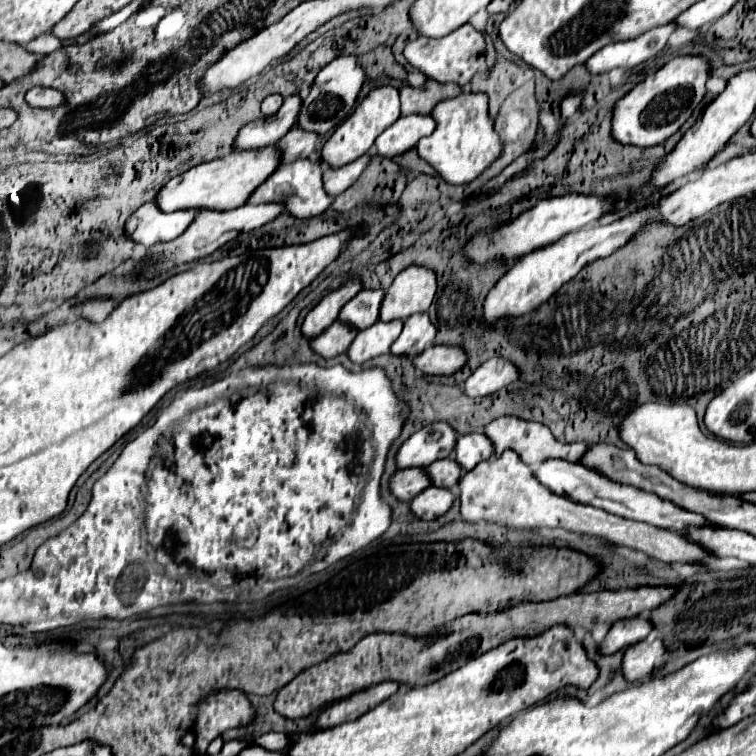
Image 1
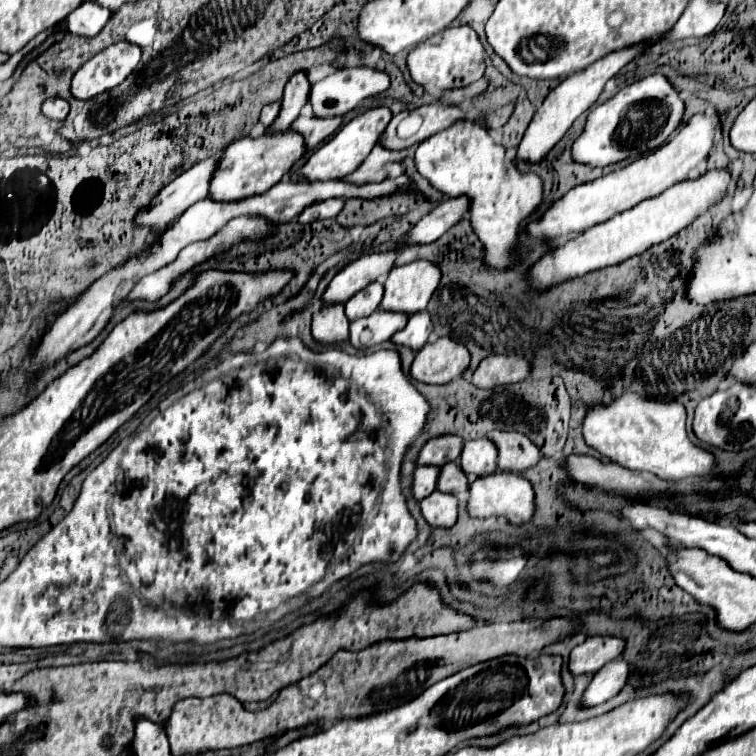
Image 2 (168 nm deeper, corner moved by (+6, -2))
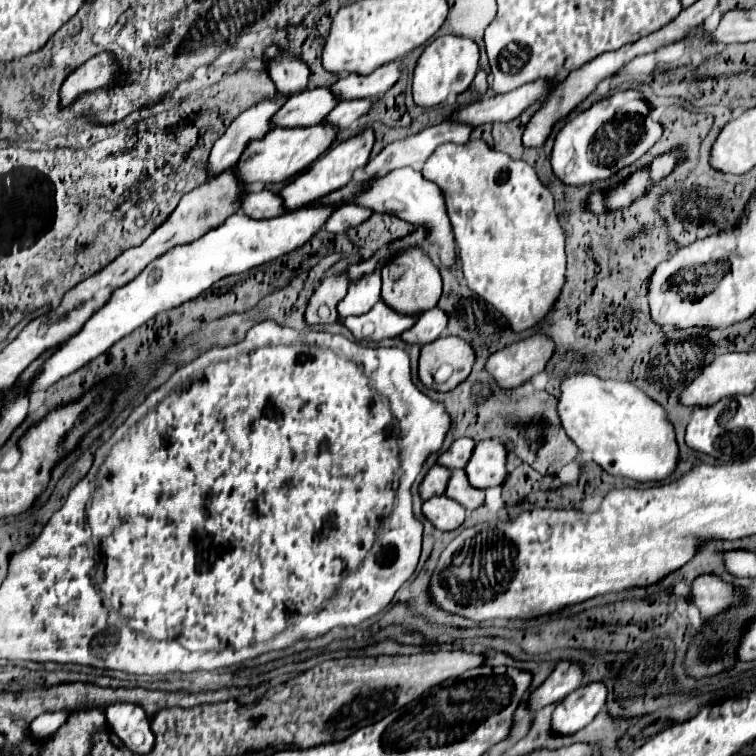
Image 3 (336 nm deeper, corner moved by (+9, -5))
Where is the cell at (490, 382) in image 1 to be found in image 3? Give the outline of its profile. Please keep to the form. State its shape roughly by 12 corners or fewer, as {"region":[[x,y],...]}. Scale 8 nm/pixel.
{"region":[[534,334],[490,354],[500,388],[542,372],[554,342]]}

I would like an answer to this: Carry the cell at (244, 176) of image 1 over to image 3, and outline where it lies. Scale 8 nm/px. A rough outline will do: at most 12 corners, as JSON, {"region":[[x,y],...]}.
{"region":[[324,124],[274,126],[236,164],[240,184],[278,184],[336,138]]}

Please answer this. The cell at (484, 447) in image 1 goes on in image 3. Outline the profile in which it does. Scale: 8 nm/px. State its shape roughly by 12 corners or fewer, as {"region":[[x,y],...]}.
{"region":[[500,440],[476,444],[466,464],[474,488],[500,486],[506,448]]}

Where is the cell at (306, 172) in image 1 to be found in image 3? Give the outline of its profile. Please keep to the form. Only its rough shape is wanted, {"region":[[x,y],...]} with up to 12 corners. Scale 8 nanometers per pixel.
{"region":[[342,204],[332,212],[324,228],[332,234],[358,226],[370,208]]}

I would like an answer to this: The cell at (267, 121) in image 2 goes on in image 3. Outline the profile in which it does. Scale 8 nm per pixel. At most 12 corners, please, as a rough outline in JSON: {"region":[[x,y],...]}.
{"region":[[328,88],[288,98],[272,126],[316,126],[338,104]]}

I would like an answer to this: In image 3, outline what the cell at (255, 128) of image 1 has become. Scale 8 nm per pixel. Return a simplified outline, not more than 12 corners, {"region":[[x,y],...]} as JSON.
{"region":[[266,50],[280,96],[308,90],[308,66],[290,52]]}

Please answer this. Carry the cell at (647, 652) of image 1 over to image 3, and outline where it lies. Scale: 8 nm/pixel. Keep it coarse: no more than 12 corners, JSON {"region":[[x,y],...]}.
{"region":[[586,682],[558,702],[556,734],[574,734],[604,708],[604,682]]}

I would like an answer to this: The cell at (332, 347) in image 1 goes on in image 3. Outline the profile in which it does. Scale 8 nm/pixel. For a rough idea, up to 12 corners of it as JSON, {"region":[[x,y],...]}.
{"region":[[344,274],[324,278],[306,308],[306,324],[338,322]]}

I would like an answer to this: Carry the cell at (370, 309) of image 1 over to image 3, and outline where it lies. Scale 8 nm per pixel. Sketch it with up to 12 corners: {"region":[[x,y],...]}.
{"region":[[378,272],[352,282],[340,318],[364,314],[380,300]]}

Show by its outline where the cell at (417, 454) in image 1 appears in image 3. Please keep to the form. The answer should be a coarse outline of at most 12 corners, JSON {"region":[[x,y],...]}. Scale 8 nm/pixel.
{"region":[[472,438],[456,440],[438,456],[450,470],[464,468],[474,450]]}

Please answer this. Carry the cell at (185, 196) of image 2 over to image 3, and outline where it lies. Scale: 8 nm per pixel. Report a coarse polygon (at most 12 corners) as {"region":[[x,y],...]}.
{"region":[[284,100],[244,110],[216,140],[208,180],[236,166],[250,140],[264,136]]}

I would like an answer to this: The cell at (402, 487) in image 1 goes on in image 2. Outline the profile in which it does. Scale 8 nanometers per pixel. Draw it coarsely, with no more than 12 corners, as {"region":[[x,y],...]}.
{"region":[[417,467],[413,495],[425,499],[437,489],[439,467]]}

